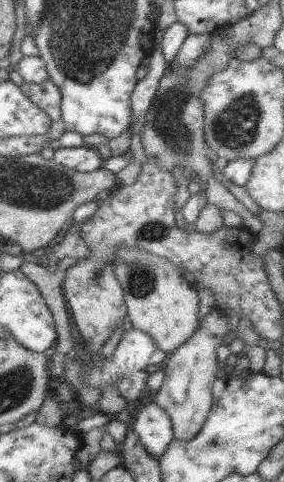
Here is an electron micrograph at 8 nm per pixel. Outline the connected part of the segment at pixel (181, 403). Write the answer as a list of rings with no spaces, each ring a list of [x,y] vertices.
[[[213,308],[199,323],[193,336],[168,355],[161,368],[164,372],[163,384],[156,390],[153,402],[169,415],[175,440],[187,442],[199,434],[203,423],[208,419],[214,402],[212,386],[217,378],[217,353],[223,337],[230,334],[227,327],[227,315]]]

